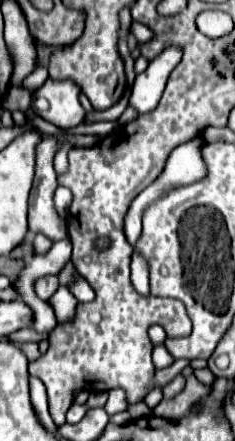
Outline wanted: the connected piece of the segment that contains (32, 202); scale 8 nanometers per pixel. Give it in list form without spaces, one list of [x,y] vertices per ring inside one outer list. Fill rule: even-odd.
[[[45,138],[37,146],[35,182],[29,196],[29,232],[45,234],[51,242],[67,238],[67,224],[57,214],[53,194],[57,190],[57,176],[53,172],[53,158],[59,150],[59,140]]]

